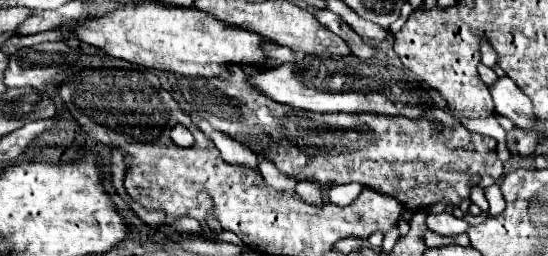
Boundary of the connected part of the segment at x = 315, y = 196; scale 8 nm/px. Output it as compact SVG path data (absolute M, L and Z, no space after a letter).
M306 179L297 182L295 191L300 191L300 197L308 203L322 203L322 191L318 189L318 183L314 179Z

